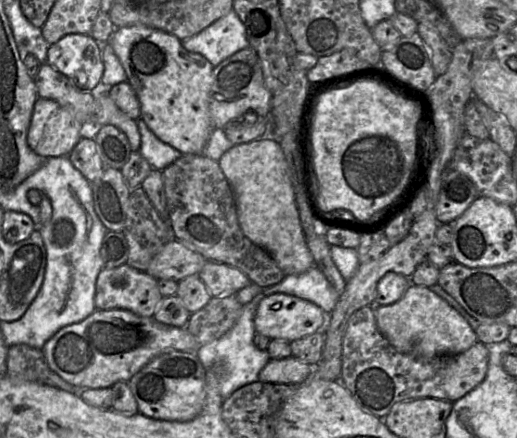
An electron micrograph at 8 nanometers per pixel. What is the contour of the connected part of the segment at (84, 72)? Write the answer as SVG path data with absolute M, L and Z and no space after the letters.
M69 34L49 45L46 62L84 92L101 88L102 45L88 34Z

